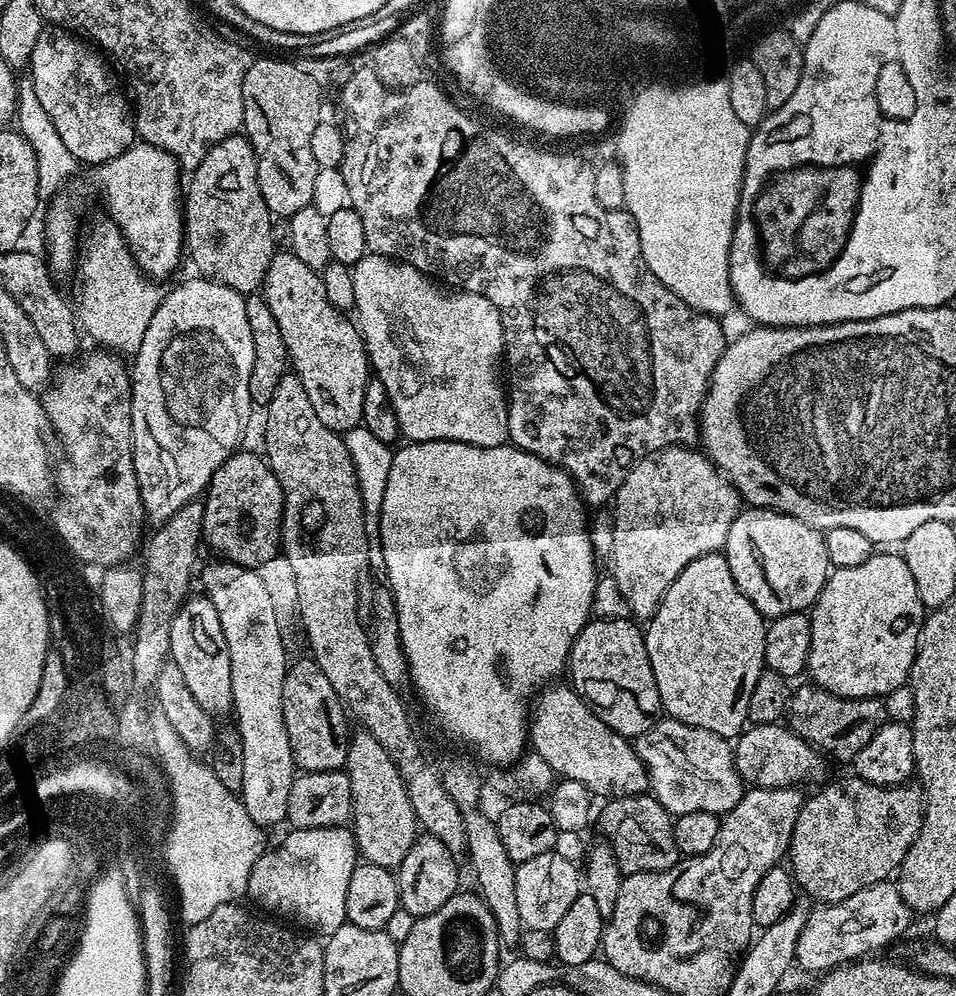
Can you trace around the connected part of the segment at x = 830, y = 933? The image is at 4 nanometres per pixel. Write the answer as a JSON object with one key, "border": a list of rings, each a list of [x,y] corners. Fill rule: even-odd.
{"border":[[[892,882],[866,886],[842,902],[826,904],[817,909],[817,912],[815,909],[809,915],[798,938],[796,951],[796,964],[815,974],[823,974],[842,964],[879,953],[876,951],[894,943],[914,919],[914,913],[902,898],[899,887]]]}

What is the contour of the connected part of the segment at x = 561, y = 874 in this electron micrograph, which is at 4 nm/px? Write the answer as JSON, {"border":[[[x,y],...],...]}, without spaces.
{"border":[[[553,850],[546,854],[538,854],[538,858],[530,858],[530,862],[516,865],[516,881],[514,882],[514,895],[518,898],[518,914],[521,925],[527,930],[546,930],[552,932],[558,926],[559,920],[570,910],[574,898],[578,898],[582,891],[582,876],[564,856],[559,856],[559,851]]]}

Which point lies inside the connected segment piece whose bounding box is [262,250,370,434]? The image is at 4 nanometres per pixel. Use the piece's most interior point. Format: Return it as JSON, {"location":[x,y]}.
{"location":[326,352]}

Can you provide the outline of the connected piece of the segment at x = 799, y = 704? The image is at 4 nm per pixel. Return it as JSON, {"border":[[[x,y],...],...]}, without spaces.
{"border":[[[805,682],[800,689],[797,687],[788,699],[787,727],[825,757],[833,756],[836,760],[855,761],[862,746],[866,746],[866,742],[870,742],[870,738],[874,738],[880,727],[887,723],[889,719],[884,701],[875,696],[848,700],[844,696],[830,694],[814,683]]]}

